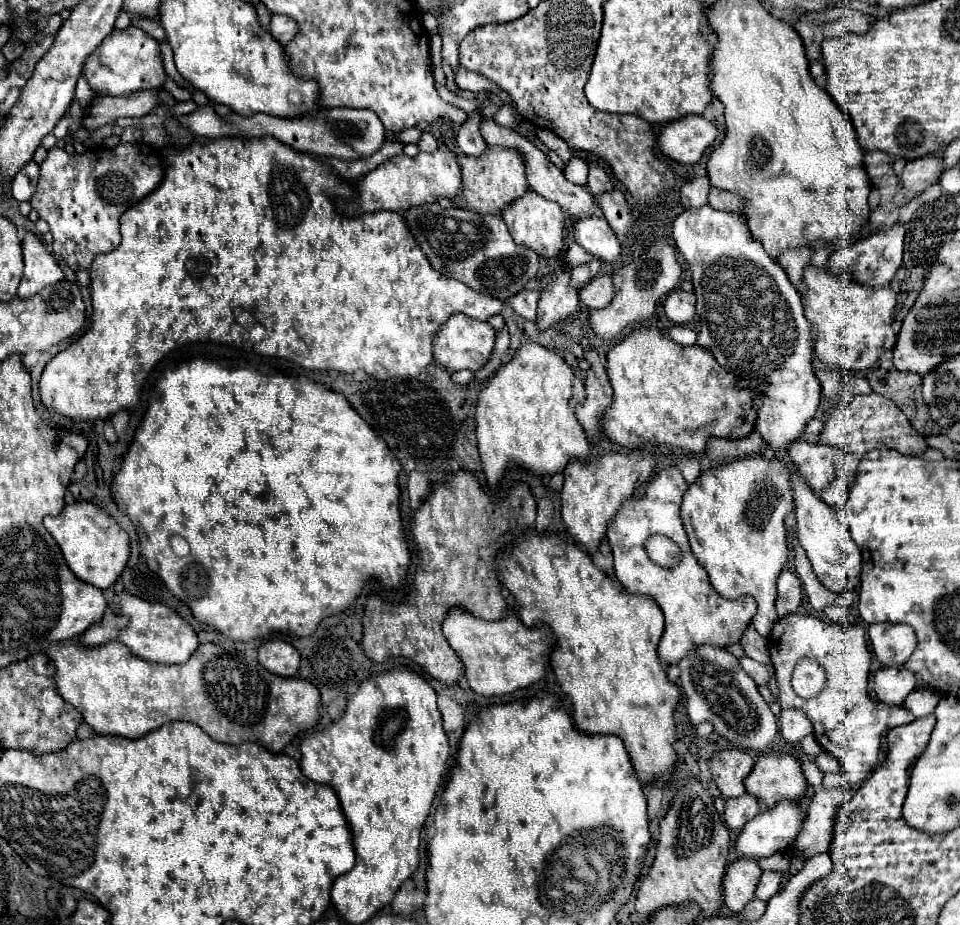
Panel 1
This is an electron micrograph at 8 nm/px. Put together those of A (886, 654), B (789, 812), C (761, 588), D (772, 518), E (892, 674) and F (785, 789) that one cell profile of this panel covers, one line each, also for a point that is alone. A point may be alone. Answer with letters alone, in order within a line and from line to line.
A
B
C D
E
F

